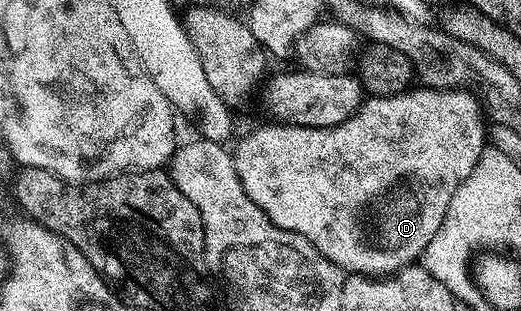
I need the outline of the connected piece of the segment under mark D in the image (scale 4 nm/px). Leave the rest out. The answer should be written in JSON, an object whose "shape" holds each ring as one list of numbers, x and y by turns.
{"shape":[[417,86,408,92,401,92,398,96,369,96,362,103,360,112,347,118,347,122,330,128,304,128,298,124,272,123,266,128,257,128,254,132,247,133,238,142,237,149,235,147,232,149,235,170,239,174,239,182,243,182,243,190,247,190,247,198,251,198,251,202,255,202,255,206,259,206,259,210,263,210,263,214,267,214,267,218,275,222,275,226,307,238,307,242,311,242,311,246,315,246,319,254,323,254,345,271,360,272,362,276,370,278,384,277,420,261,425,248,431,242,431,238,435,238,447,214,455,190,459,190,467,174,475,170,481,153,487,147,487,120,483,115,483,105,472,91,463,88]]}

